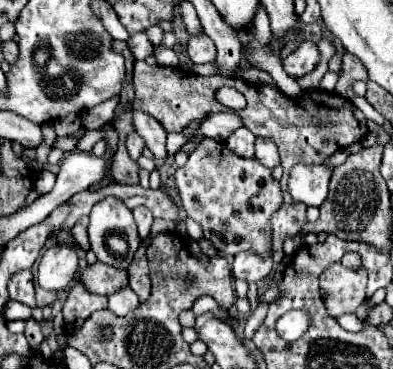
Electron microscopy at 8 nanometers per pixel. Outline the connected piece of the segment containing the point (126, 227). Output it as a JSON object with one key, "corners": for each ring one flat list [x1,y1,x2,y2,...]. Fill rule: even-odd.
{"corners":[[107,197,93,207,93,211,89,213,87,235,89,235,91,251,97,255,97,259,101,263,107,263,107,265,113,265,119,269,129,267,129,263,133,261,133,255,141,243,133,213,123,203,119,203,119,199,115,199,115,197],[109,235,125,237,125,241,129,243,127,257,119,259,107,249,105,239]]}

